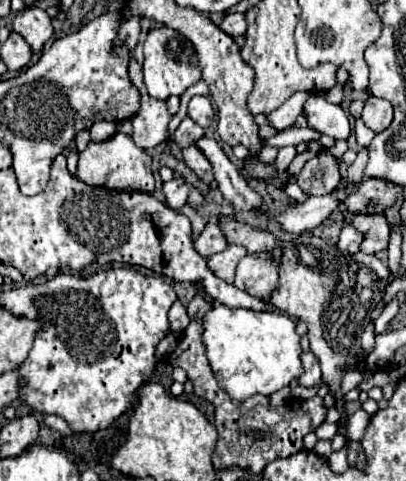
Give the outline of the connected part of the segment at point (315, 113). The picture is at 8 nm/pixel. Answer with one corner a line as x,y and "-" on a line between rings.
312,94
302,112
308,120
308,126
320,134
332,136
334,140
346,140
350,136
350,120
346,112
340,106
326,102
320,94

